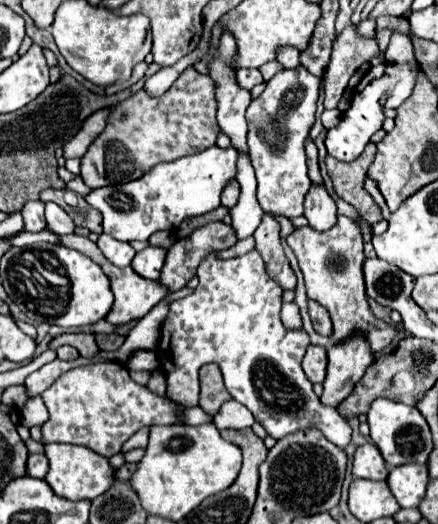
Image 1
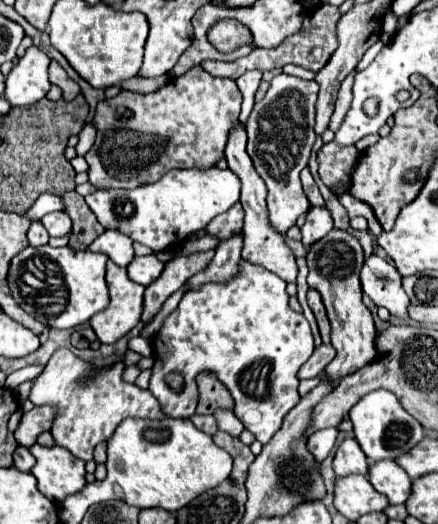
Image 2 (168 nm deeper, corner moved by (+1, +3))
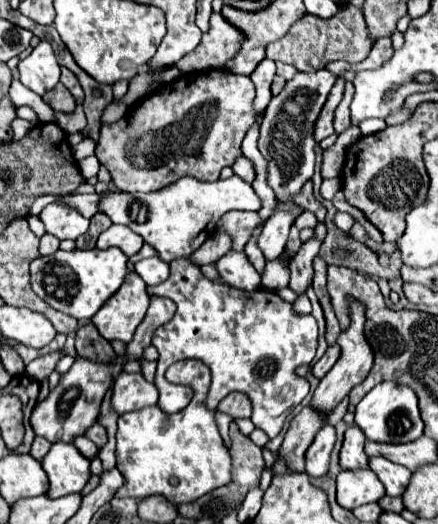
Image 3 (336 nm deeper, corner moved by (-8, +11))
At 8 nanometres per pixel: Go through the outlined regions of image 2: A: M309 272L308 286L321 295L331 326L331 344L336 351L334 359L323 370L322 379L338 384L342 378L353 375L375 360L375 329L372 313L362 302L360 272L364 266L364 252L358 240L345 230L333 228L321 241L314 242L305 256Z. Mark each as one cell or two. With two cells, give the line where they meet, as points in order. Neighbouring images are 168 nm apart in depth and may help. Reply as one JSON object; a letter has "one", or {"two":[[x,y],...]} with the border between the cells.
{"A":"one"}

